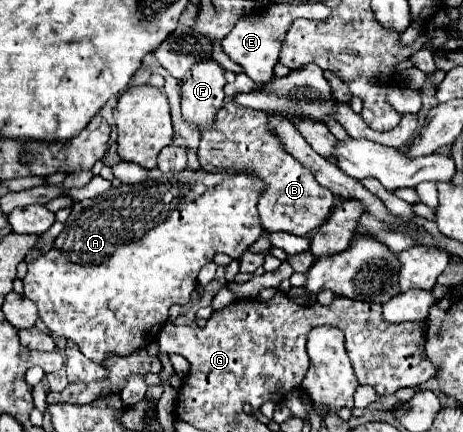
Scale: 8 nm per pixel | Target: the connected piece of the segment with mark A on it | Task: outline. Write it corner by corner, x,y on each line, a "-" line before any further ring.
186,168
178,174
154,170
144,182
122,184
96,198
76,202
54,248
28,264
24,296
36,304
38,316
50,332
74,340
92,362
102,364
106,354
128,356
138,348
146,348
166,324
168,308
190,300
200,268
212,262
214,254
224,252
230,258
240,258
260,238
262,224
256,204
262,190
266,190
266,184
242,170
206,172

